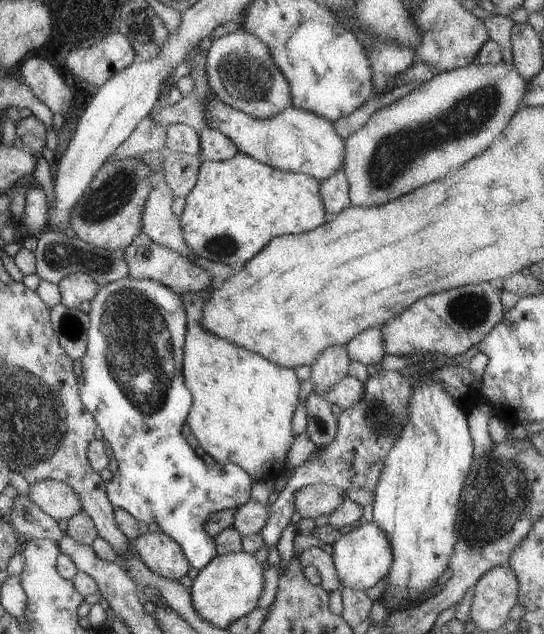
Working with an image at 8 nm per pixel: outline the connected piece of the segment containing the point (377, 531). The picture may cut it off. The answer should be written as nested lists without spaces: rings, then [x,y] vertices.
[[[374,521],[366,522],[364,525],[357,524],[352,531],[341,534],[332,543],[332,548],[332,561],[334,561],[336,573],[340,577],[342,588],[366,591],[370,587],[374,587],[380,579],[386,578],[390,565],[392,565],[392,559],[394,559],[388,535]]]

